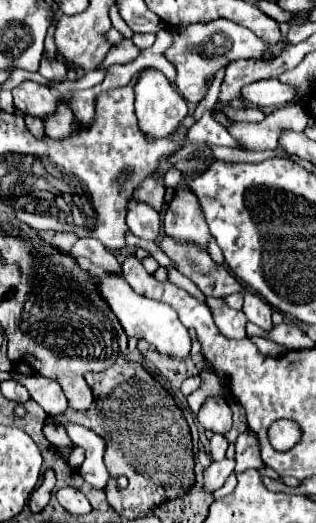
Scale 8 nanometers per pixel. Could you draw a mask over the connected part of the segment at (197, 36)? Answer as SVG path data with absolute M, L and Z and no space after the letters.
M215 19L209 23L191 23L181 27L169 27L173 43L165 49L165 57L177 69L175 85L179 93L189 103L199 103L205 97L207 79L215 75L221 67L235 59L261 59L267 51L267 43L263 43L257 35L253 35L247 27L231 23L227 19Z

